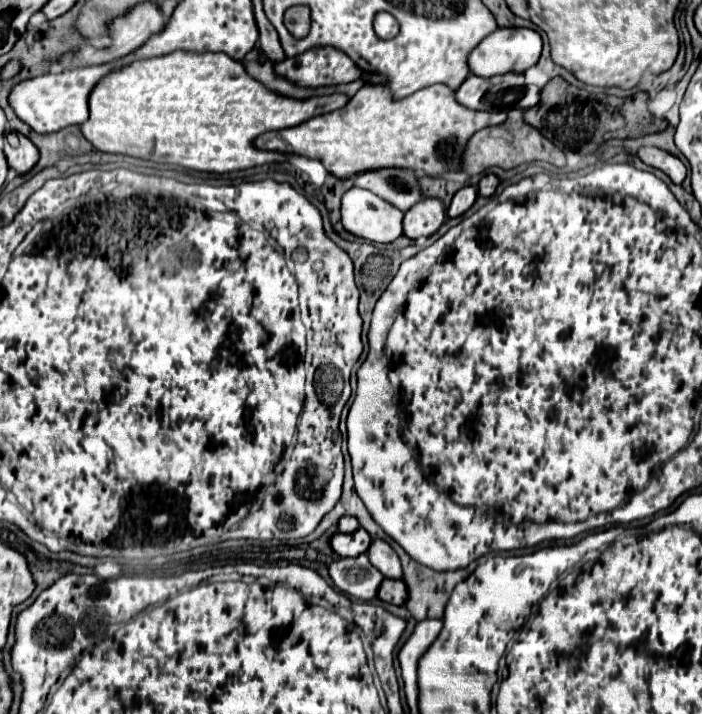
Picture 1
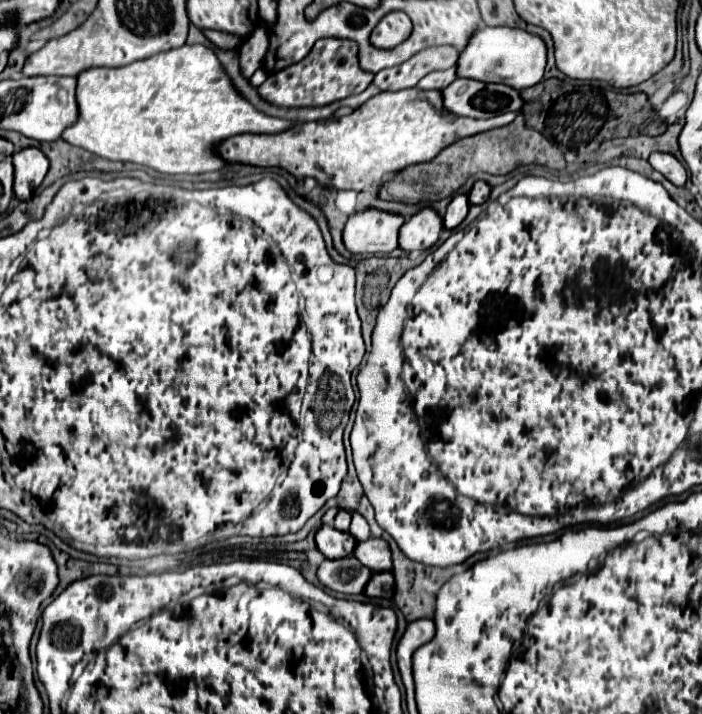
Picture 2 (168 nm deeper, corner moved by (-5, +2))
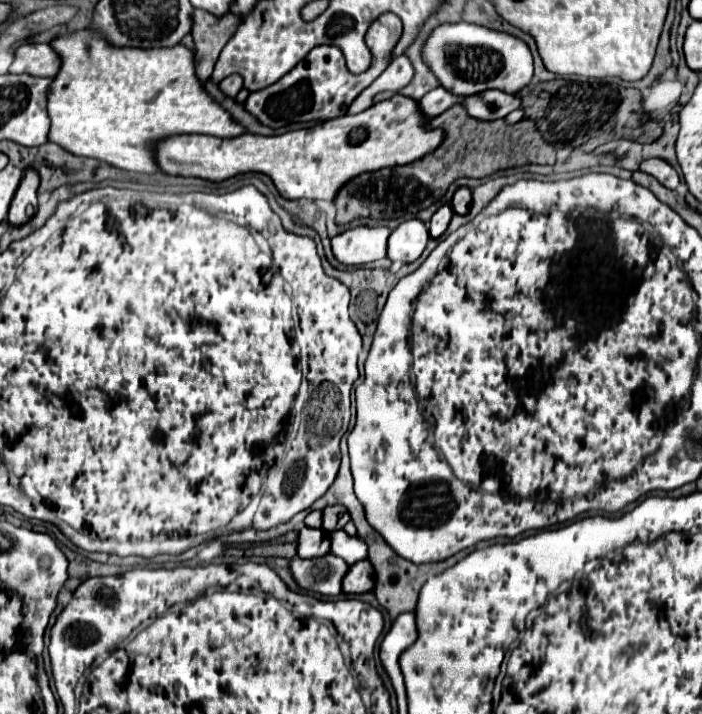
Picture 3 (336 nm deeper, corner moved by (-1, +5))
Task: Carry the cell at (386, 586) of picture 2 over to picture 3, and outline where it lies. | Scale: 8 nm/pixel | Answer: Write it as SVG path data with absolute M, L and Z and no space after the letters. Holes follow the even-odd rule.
M359 561L349 567L349 573L343 579L343 593L369 593L373 591L373 565L369 561Z

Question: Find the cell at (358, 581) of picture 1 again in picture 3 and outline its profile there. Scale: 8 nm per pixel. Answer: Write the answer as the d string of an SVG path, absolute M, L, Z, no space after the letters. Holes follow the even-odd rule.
M333 553L317 559L299 559L291 561L291 571L297 583L303 589L321 593L321 595L341 595L341 581L349 571L349 565L335 557Z

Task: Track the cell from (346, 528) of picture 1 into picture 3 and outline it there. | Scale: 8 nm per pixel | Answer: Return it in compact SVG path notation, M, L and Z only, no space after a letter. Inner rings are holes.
M331 505L331 507L323 509L323 529L327 533L343 529L349 521L351 521L351 517L343 505Z

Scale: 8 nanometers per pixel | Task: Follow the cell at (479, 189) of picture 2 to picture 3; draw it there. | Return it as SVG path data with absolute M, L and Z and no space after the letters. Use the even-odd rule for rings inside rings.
M461 187L461 189L457 189L457 193L453 195L453 201L451 201L453 211L459 213L459 215L465 215L465 213L469 211L471 199L473 199L473 195L471 195L471 189L469 189L469 187Z

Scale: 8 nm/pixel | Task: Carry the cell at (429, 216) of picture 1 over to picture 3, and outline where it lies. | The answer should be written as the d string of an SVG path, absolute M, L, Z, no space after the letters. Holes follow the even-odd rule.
M407 219L389 235L387 257L391 261L411 263L425 251L427 241L429 241L427 225L421 219Z

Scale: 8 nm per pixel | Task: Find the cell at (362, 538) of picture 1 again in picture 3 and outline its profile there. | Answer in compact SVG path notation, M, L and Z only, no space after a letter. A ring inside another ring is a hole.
M303 527L299 531L299 547L297 547L299 557L303 559L313 559L313 557L323 557L329 553L329 537L323 529L311 529Z

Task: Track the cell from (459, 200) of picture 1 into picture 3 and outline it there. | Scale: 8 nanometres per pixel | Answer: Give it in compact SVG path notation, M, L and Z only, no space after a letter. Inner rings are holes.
M443 205L443 207L439 207L437 213L431 217L431 227L429 227L431 237L441 237L441 235L447 231L447 227L449 227L451 217L453 217L453 209L451 209L451 205Z

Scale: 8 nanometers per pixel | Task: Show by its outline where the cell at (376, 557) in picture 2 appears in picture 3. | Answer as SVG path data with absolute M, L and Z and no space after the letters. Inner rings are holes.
M343 529L331 533L331 553L349 561L349 565L355 565L357 561L367 559L367 545L365 541L361 541L361 537L351 537L347 535Z

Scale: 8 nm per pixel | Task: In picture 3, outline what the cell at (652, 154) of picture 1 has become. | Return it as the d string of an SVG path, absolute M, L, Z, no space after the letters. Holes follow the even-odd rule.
M657 157L645 159L645 161L641 163L641 171L645 171L645 173L657 177L659 183L663 183L663 185L669 187L669 189L675 189L675 187L679 185L679 175L677 175L677 171L675 171L667 161L663 161L663 159L657 159Z

